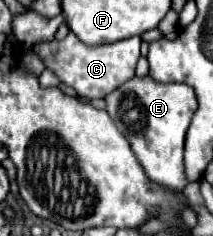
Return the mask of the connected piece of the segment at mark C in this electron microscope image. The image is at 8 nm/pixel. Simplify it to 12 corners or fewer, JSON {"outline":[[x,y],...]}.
{"outline":[[67,34],[33,50],[79,96],[135,76],[141,38],[85,46]]}

